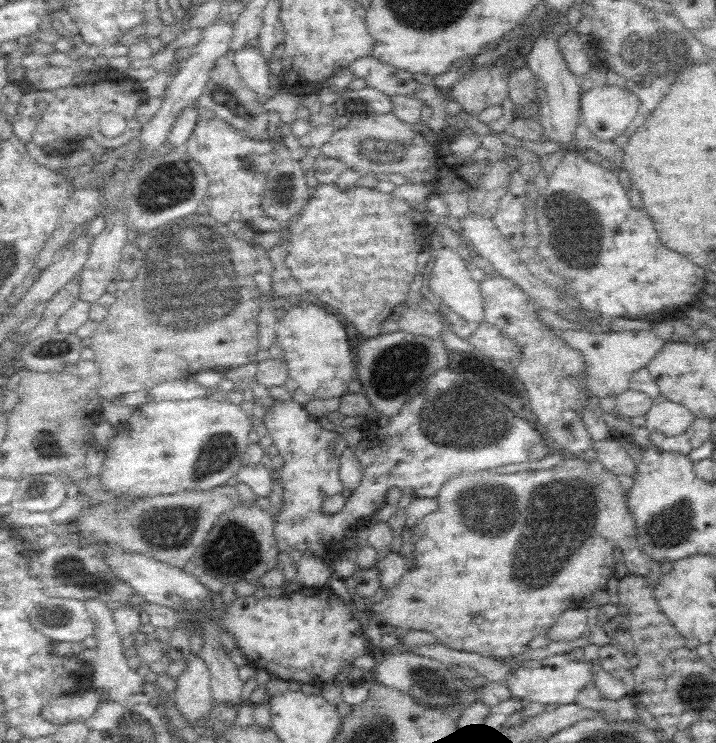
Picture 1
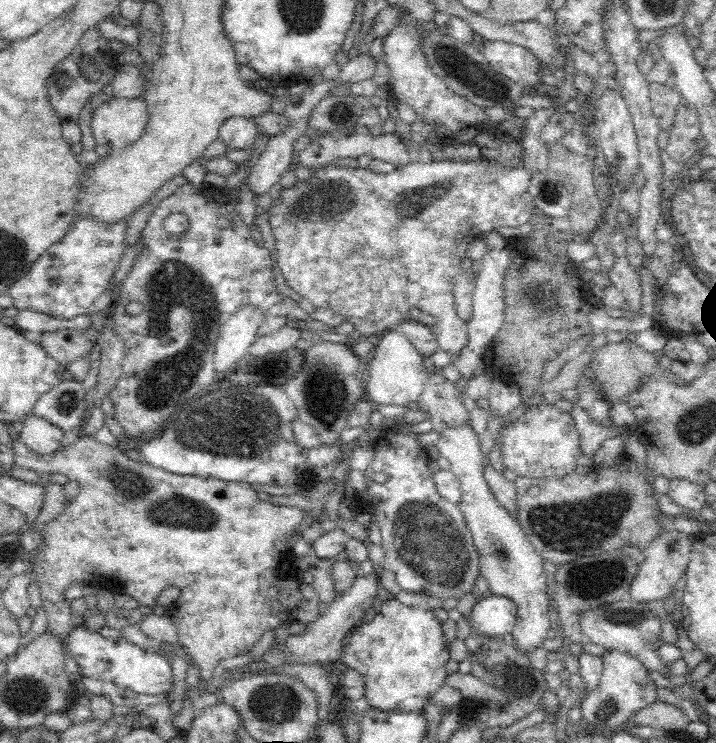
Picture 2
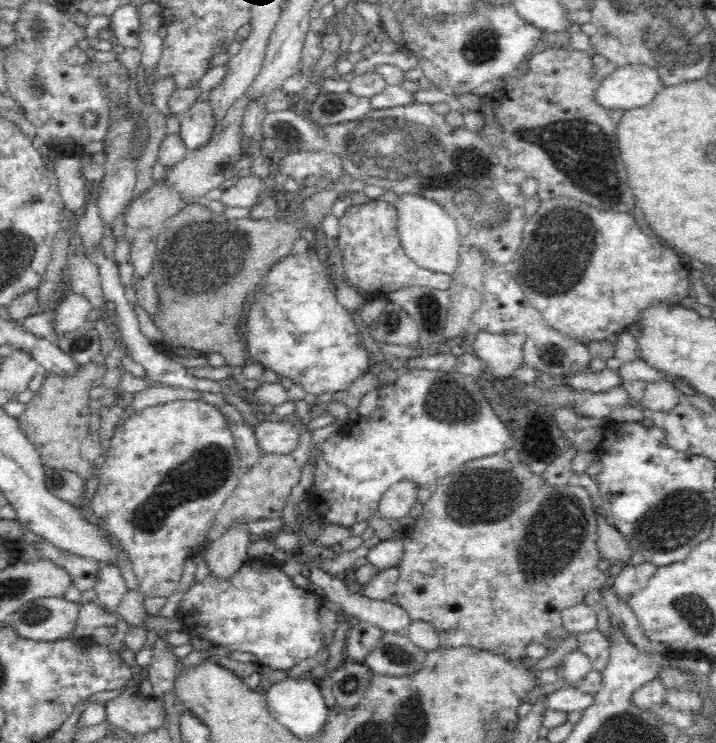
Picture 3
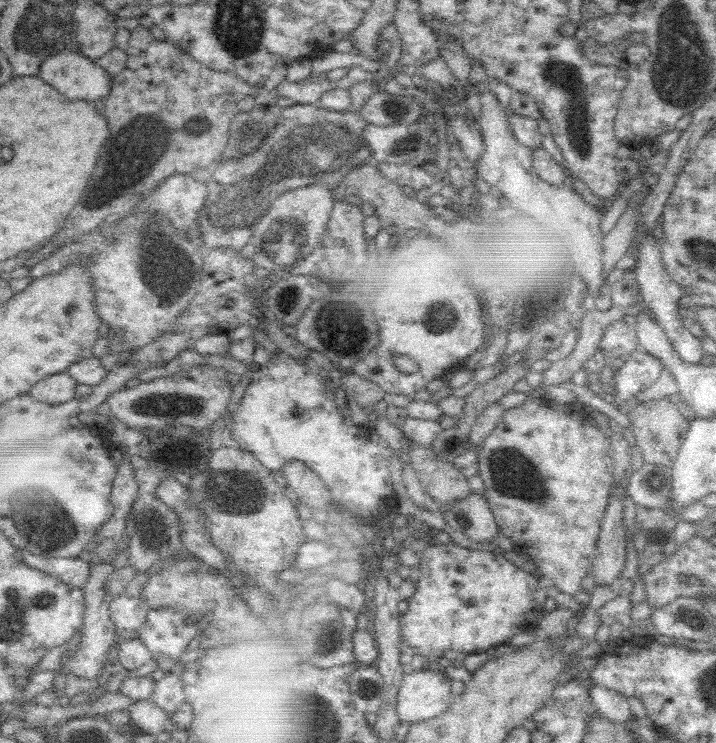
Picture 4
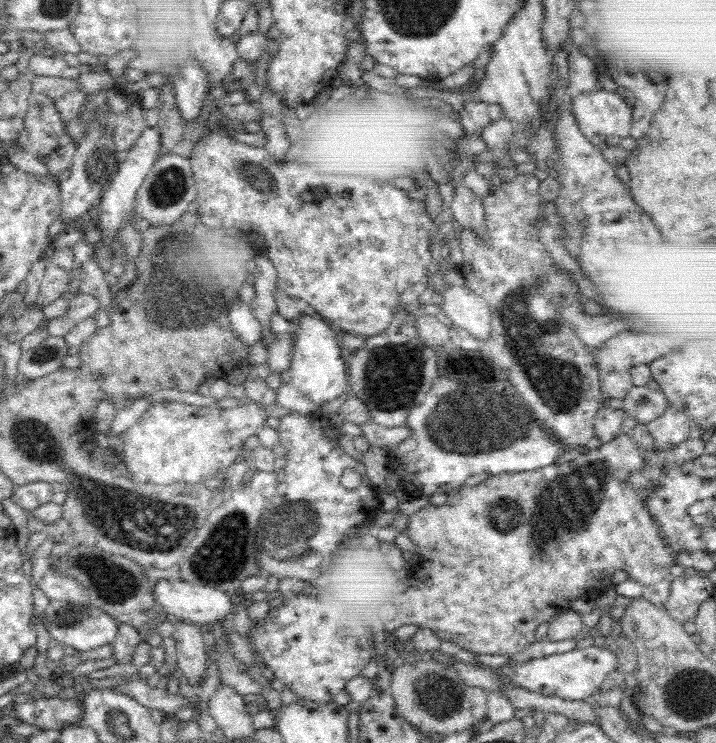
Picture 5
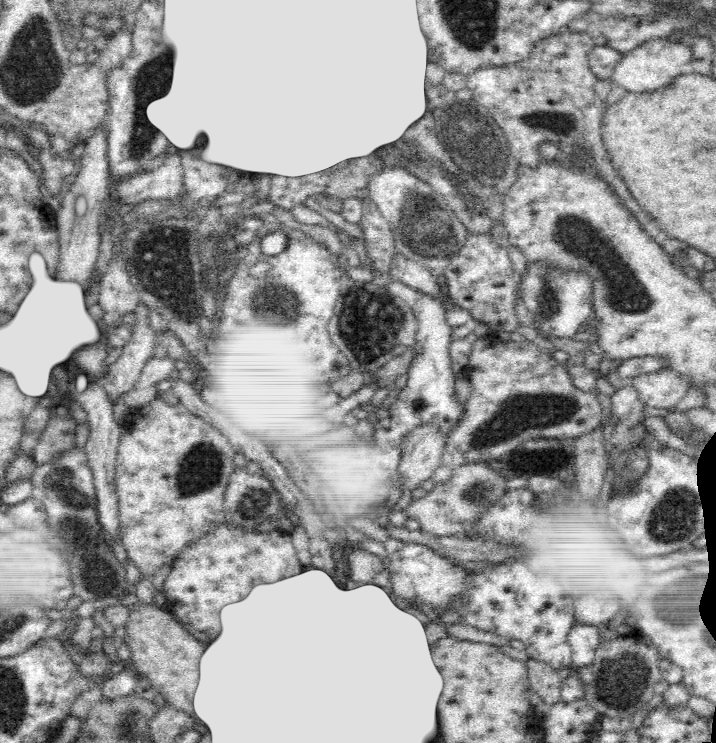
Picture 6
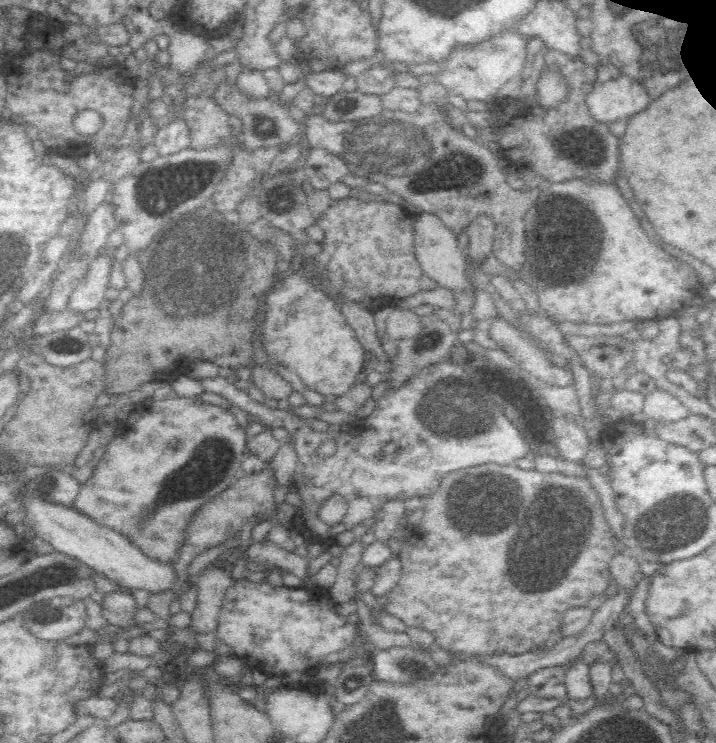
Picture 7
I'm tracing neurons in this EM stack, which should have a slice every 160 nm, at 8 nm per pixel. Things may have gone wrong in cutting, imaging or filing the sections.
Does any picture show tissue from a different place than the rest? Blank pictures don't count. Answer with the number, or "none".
none

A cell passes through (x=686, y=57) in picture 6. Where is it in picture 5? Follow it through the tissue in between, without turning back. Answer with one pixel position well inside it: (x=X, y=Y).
(x=604, y=118)

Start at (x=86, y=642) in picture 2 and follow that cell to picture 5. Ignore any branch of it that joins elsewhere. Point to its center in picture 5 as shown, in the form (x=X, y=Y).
(x=576, y=676)

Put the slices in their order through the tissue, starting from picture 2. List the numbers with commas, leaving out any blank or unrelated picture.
2, 5, 1, 7, 3, 4, 6

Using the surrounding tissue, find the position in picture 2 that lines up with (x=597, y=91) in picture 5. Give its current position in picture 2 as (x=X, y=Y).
(x=118, y=91)

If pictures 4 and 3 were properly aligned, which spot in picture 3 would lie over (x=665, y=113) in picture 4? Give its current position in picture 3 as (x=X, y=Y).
(x=50, y=113)

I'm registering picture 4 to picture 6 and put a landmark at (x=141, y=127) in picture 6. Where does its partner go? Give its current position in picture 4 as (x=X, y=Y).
(x=574, y=127)

